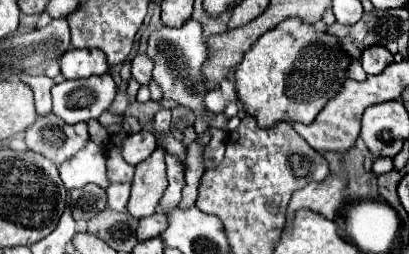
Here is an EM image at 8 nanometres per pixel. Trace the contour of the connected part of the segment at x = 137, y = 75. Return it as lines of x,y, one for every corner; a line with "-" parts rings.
138,54
136,58
132,58
132,78
140,86
150,84
150,80
152,80
152,68
154,68
154,62
146,54

